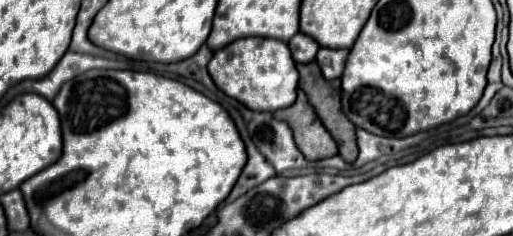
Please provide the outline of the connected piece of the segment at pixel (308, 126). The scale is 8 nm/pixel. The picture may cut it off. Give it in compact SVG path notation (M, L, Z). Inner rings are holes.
M301 90L297 94L297 100L293 106L273 112L273 116L291 126L295 144L309 162L323 160L323 158L337 154L337 144L335 144L333 136L321 124L313 106L307 102L307 96Z

